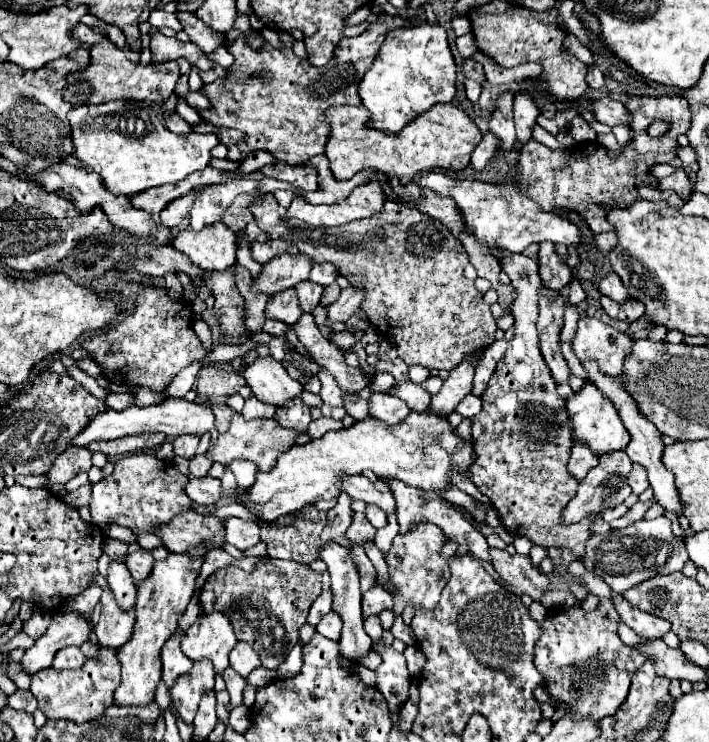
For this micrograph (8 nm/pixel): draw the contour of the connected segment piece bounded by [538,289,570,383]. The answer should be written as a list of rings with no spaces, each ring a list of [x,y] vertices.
[[[540,291],[540,317],[538,317],[538,335],[544,361],[548,363],[556,383],[568,383],[570,369],[560,351],[560,331],[564,325],[564,307],[562,301],[550,303],[550,291]]]

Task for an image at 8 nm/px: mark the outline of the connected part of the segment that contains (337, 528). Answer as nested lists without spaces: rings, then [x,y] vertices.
[[[344,493],[344,501],[338,499],[338,505],[335,505],[327,512],[328,528],[324,528],[321,533],[321,542],[328,542],[328,539],[336,539],[336,543],[352,549],[350,542],[345,542],[344,531],[352,523],[352,499]]]

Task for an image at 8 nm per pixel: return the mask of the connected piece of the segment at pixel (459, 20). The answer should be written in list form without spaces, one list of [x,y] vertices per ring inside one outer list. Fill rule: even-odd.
[[[456,15],[452,18],[451,24],[457,37],[471,32],[471,23],[466,15]]]

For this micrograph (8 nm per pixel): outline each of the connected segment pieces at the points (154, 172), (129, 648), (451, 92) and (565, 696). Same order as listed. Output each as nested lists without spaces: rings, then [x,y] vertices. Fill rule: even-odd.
[[[112,101],[104,105],[80,105],[74,107],[68,113],[68,121],[72,125],[72,141],[74,141],[74,157],[80,159],[80,163],[102,177],[104,185],[114,195],[132,195],[146,191],[150,187],[166,185],[166,183],[180,183],[190,173],[206,169],[210,163],[210,151],[220,143],[216,135],[198,135],[198,133],[186,133],[178,135],[166,129],[160,109],[148,107],[146,103],[132,103],[132,101]]]
[[[206,551],[170,553],[166,561],[156,561],[150,577],[138,583],[136,597],[136,625],[130,641],[116,649],[116,657],[122,667],[122,681],[114,691],[114,703],[120,707],[136,707],[154,703],[156,685],[162,679],[160,651],[164,643],[176,633],[178,619],[184,615],[190,597],[194,593],[194,581],[202,565]]]
[[[410,19],[410,25],[398,27],[386,35],[386,39],[378,51],[378,59],[374,61],[374,67],[370,67],[370,71],[364,75],[364,79],[360,83],[360,99],[362,99],[364,107],[372,113],[370,127],[382,129],[382,131],[392,131],[392,133],[402,131],[410,121],[414,121],[422,113],[430,111],[430,107],[434,107],[436,103],[454,101],[456,93],[458,93],[456,65],[454,65],[452,51],[448,47],[446,29],[438,23],[430,25],[428,21],[422,21],[420,25],[416,25],[414,19]]]
[[[602,599],[600,607],[592,613],[586,613],[582,607],[574,609],[560,609],[550,611],[550,615],[540,621],[544,631],[536,643],[536,667],[544,675],[548,683],[548,693],[556,701],[570,703],[570,711],[576,715],[584,715],[590,719],[600,721],[606,715],[614,715],[616,707],[626,699],[632,675],[644,665],[646,657],[640,655],[636,649],[626,647],[618,637],[618,613],[610,599]]]

